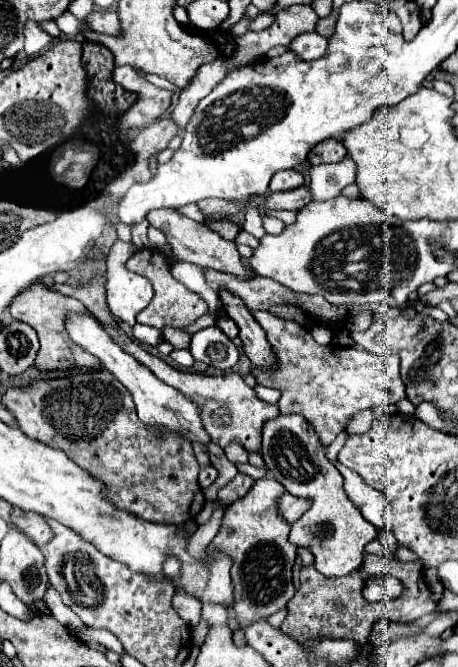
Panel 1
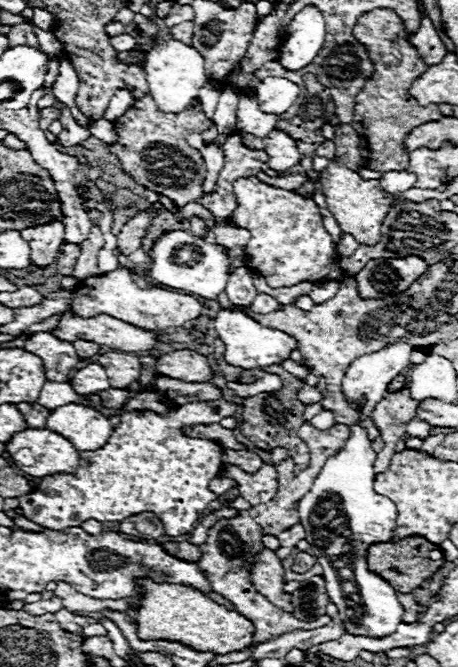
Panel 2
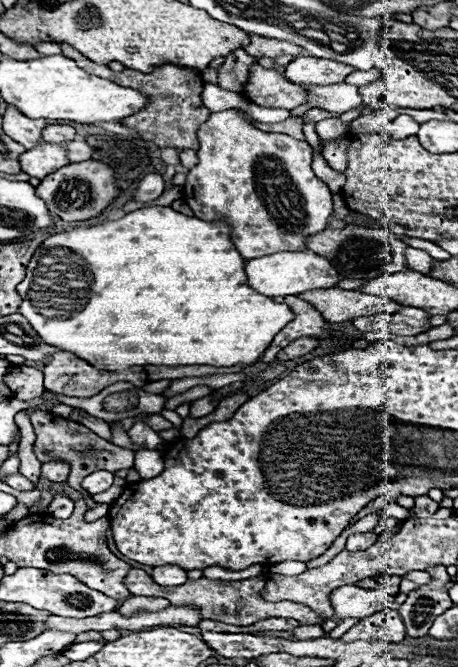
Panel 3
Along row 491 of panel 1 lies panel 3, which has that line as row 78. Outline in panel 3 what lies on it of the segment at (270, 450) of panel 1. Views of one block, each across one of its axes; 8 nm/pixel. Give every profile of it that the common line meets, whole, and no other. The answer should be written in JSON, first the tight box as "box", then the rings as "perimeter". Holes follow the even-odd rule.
{"box":[284,56,354,86],"perimeter":[[[298,56],[286,66],[284,76],[298,86],[308,86],[308,84],[326,86],[326,84],[344,82],[344,78],[350,72],[354,72],[352,66],[338,64],[334,60],[320,60],[314,56]]]}

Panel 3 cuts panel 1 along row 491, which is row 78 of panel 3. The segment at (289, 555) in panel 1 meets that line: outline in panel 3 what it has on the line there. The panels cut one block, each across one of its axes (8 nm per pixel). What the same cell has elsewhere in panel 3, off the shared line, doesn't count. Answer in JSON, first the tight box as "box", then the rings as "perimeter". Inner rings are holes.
{"box":[242,64,308,110],"perimeter":[[[258,64],[250,66],[250,80],[242,96],[262,108],[294,110],[308,102],[308,94],[304,88],[288,82],[276,70],[266,70]]]}

